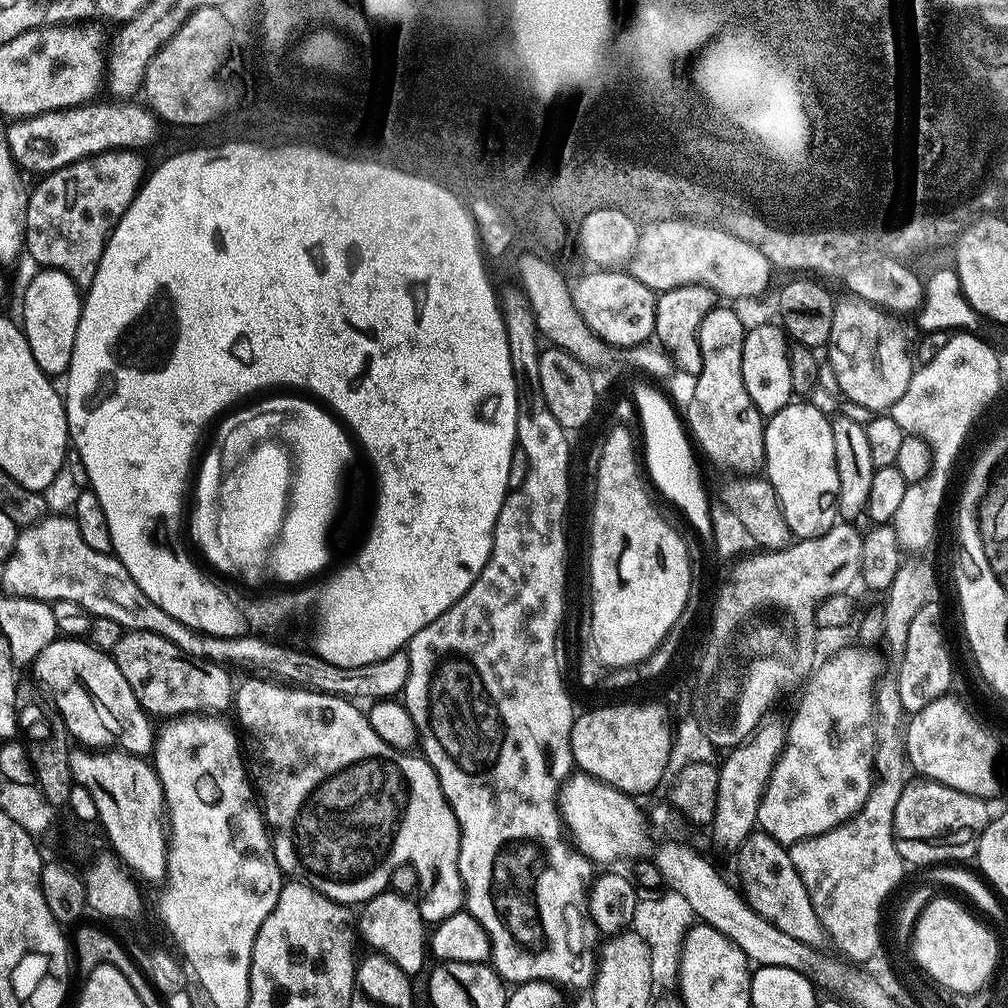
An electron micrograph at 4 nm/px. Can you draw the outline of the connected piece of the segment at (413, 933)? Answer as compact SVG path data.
M391 890L383 891L377 896L369 895L359 909L359 939L361 936L372 947L369 949L373 953L390 958L390 962L394 962L410 978L415 977L415 972L425 971L426 925L420 913L420 905L411 896L402 896Z

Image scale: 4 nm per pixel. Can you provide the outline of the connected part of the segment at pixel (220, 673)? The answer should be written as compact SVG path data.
M125 631L123 639L110 653L116 661L122 678L134 690L141 708L149 717L180 718L193 714L224 714L234 704L234 680L228 677L229 669L212 660L187 656L182 649L159 637L158 634Z

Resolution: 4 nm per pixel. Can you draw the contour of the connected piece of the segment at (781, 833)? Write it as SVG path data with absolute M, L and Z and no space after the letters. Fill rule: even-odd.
M863 647L844 648L811 673L804 697L787 725L787 744L770 774L769 784L758 806L759 831L785 846L837 828L864 805L874 783L874 687L875 651Z

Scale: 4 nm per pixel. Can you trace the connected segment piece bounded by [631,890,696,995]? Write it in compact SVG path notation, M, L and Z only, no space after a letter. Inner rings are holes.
M668 890L656 900L639 900L631 929L646 942L650 950L650 972L653 993L657 995L672 993L679 987L681 948L685 935L695 923L695 916L686 898L682 894Z

